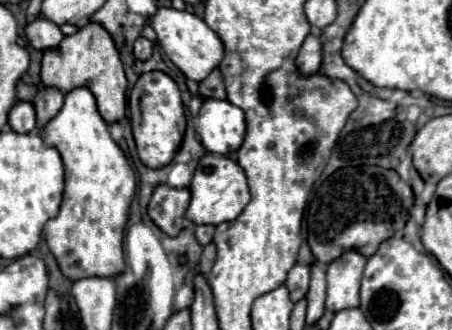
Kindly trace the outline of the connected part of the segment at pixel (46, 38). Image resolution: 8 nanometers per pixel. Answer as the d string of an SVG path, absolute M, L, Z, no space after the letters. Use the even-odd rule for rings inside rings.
M37 16L33 22L29 22L25 26L25 36L27 36L29 44L37 50L55 48L63 40L63 34L61 34L59 26L41 18L41 16Z

